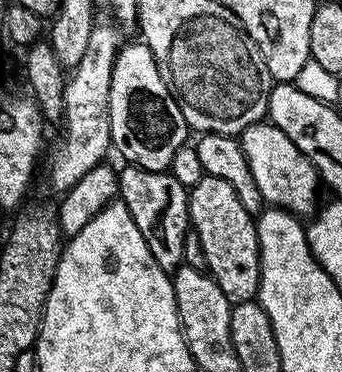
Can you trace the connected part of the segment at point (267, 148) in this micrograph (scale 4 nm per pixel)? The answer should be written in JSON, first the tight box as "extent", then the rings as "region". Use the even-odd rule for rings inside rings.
{"extent":[240,122,319,218],"region":[[[269,122],[253,124],[242,131],[240,143],[244,158],[248,158],[248,170],[252,170],[252,178],[256,178],[256,186],[267,205],[292,212],[299,218],[309,217],[319,207],[318,171],[312,166],[312,162],[308,162],[308,158],[304,158],[304,154],[300,154],[300,150],[296,150],[292,138],[288,138],[284,130]]]}

